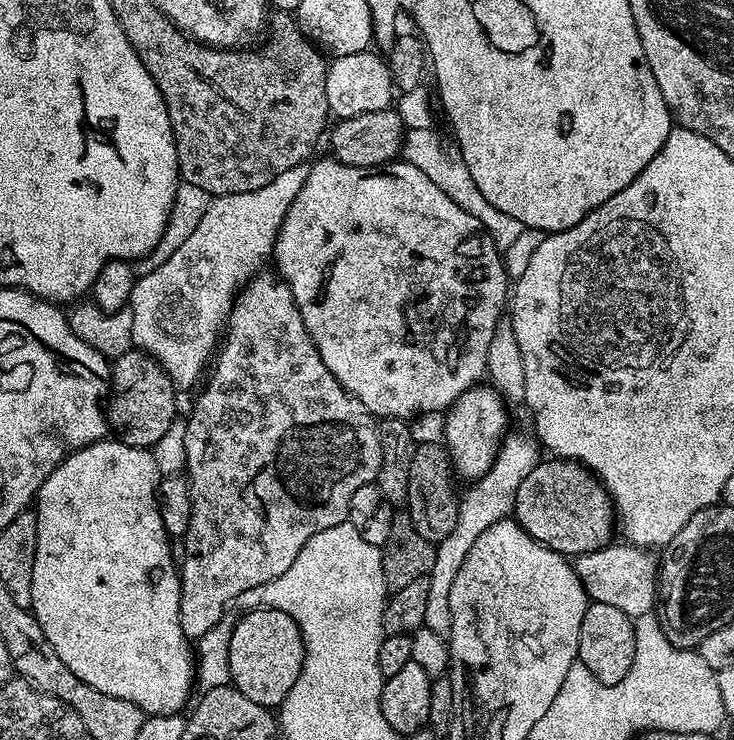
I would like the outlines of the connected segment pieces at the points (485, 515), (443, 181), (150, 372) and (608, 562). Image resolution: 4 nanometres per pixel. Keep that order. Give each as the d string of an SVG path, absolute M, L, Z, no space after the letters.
M518 432L507 433L501 441L499 453L486 474L473 481L467 488L468 492L460 500L458 522L450 534L436 547L434 566L428 574L430 582L429 601L426 602L426 618L424 627L433 630L437 636L447 639L450 634L450 587L458 570L462 568L471 546L495 522L507 519L516 507L518 487L534 466L540 461L537 443Z
M435 127L426 130L407 129L402 149L403 159L410 166L418 166L418 170L422 170L422 174L426 174L426 178L430 178L430 182L434 182L434 186L438 186L438 190L442 190L442 194L446 194L451 200L458 202L458 206L462 206L462 210L466 210L466 214L474 214L474 218L478 218L478 222L482 222L482 226L488 231L497 248L501 250L509 248L514 242L514 238L518 238L518 234L522 234L524 225L518 222L518 218L510 218L510 214L502 214L502 210L498 210L498 206L490 206L490 202L486 202L482 190L478 190L478 186L474 186L474 178L470 178L470 170L464 159L460 157L459 151L452 146L447 148L443 138L436 131Z
M130 350L115 357L111 365L112 382L106 397L106 419L111 431L123 444L152 450L178 418L178 389L166 374L164 367L147 352Z
M613 542L604 548L575 557L574 567L582 586L588 592L589 601L618 606L618 610L622 610L627 616L639 618L642 614L652 612L658 604L658 560L652 556L655 555L647 548L637 548L627 542Z

